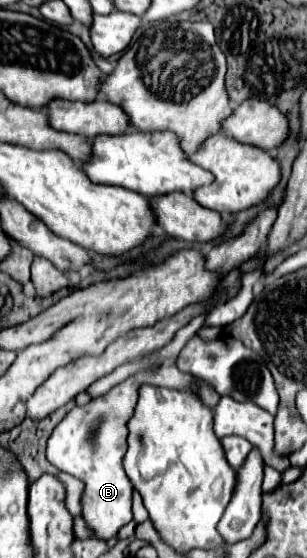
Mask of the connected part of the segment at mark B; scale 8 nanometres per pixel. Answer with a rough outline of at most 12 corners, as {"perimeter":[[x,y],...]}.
{"perimeter":[[176,364],[72,408],[48,460],[86,484],[84,520],[110,540],[132,520],[124,472],[140,386],[218,394]]}

